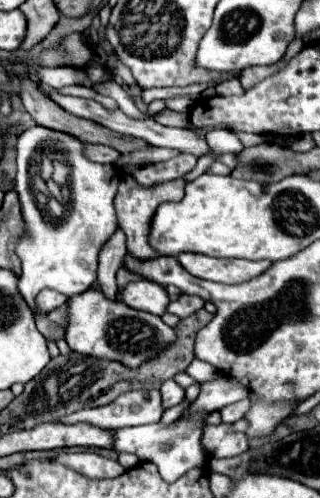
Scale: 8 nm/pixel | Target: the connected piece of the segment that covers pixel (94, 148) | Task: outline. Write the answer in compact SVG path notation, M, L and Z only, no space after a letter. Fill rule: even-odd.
M88 144L84 148L84 154L92 160L92 162L108 162L108 164L114 164L120 160L120 152L114 152L114 148L106 148L102 144Z

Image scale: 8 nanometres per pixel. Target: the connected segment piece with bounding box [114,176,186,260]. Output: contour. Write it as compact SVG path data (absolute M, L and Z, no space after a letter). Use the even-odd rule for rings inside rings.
M124 176L118 188L118 194L114 198L114 206L116 206L116 214L118 214L118 226L124 230L126 234L126 244L128 244L128 252L140 260L146 258L156 258L158 254L148 246L148 230L150 230L150 218L154 216L158 204L162 202L178 202L184 196L184 186L186 180L178 178L178 180L168 180L168 184L156 184L154 188L142 188L132 176Z

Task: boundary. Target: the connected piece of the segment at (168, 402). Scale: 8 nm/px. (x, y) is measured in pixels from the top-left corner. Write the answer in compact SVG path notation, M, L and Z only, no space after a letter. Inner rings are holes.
M174 379L166 380L162 384L160 392L162 392L162 406L164 408L172 408L184 400L184 388L180 388Z

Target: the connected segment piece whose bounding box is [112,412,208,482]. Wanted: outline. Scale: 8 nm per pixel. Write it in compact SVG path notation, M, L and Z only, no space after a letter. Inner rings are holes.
M196 412L186 418L176 420L174 424L162 426L162 424L146 424L146 426L134 426L134 428L122 428L112 432L112 450L116 452L130 452L136 454L140 460L154 462L162 474L164 480L174 482L182 474L186 474L190 468L196 468L198 464L206 466L208 462L202 460L202 446L200 446L200 434L202 434L202 418L206 412Z

